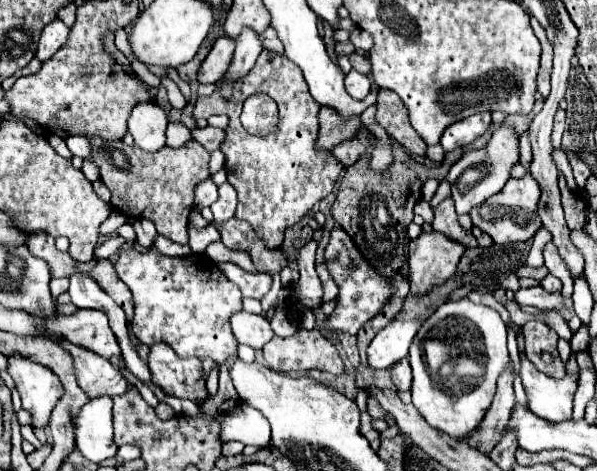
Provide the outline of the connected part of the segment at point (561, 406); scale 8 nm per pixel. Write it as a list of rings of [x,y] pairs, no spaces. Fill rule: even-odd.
[[[520,353],[520,377],[528,397],[530,411],[550,423],[560,423],[572,419],[572,397],[578,387],[576,375],[564,375],[562,379],[552,379],[540,373],[526,355]]]

